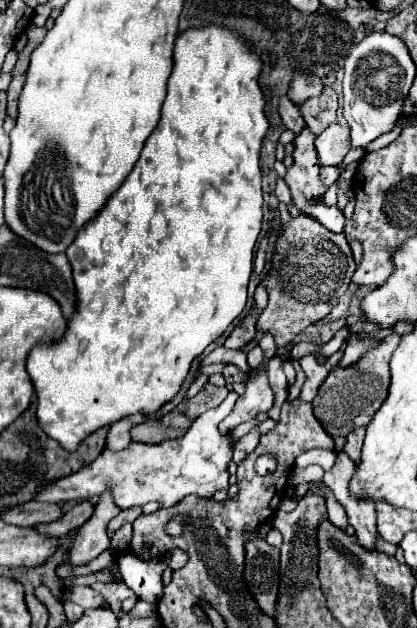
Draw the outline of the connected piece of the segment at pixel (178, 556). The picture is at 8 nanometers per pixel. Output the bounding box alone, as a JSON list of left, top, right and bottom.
[168,549,188,569]

